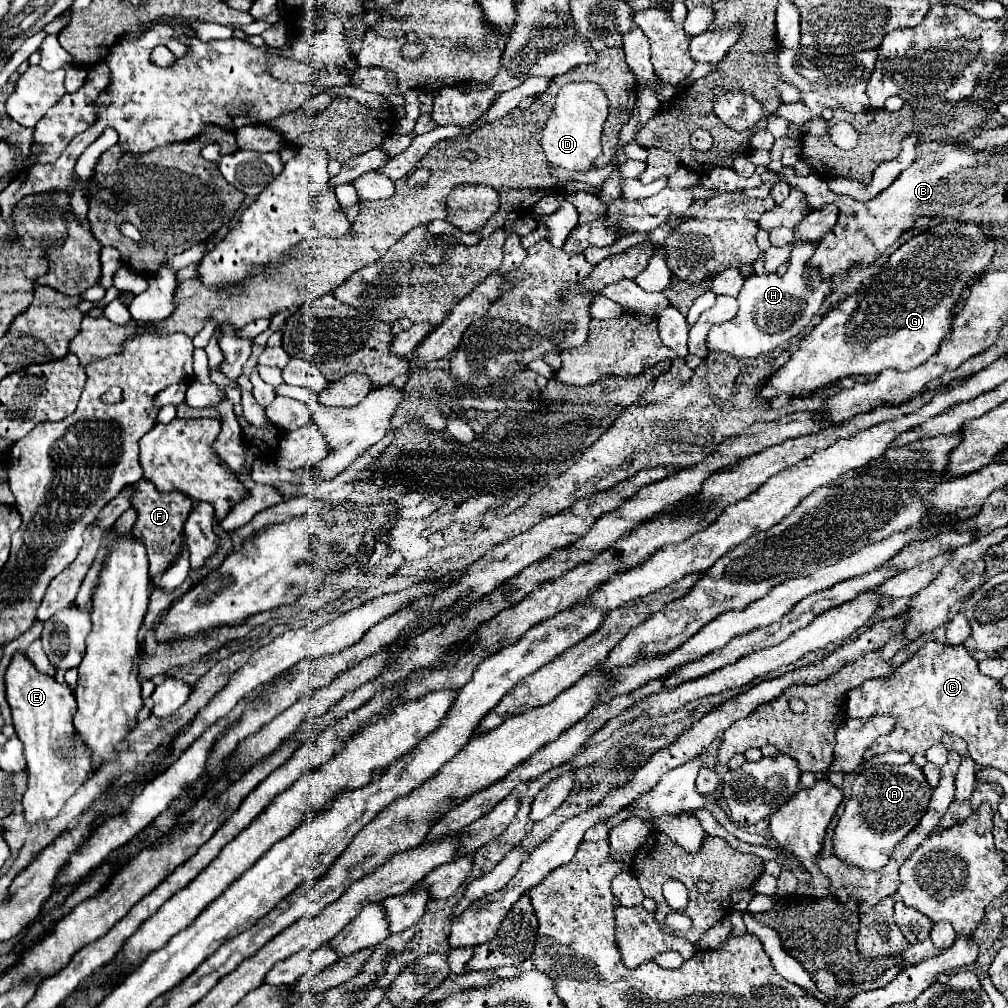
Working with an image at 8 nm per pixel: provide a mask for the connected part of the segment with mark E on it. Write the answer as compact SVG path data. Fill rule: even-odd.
M22 651L12 655L4 675L4 685L14 729L24 743L24 757L28 763L28 787L22 797L26 823L32 825L42 819L54 819L76 789L88 781L92 771L92 759L82 755L82 743L78 743L78 735L74 735L72 729L72 715L76 707L74 693L70 687L58 683L56 677L40 673Z

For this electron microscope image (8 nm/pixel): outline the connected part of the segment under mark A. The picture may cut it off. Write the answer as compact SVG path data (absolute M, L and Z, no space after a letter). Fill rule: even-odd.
M876 765L864 769L852 783L852 797L834 829L834 857L842 863L864 869L880 871L894 847L918 825L926 813L932 789L920 767L906 765Z

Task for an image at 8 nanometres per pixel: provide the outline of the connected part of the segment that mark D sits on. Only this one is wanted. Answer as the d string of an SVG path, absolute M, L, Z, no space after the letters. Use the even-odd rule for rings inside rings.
M570 83L564 85L556 97L552 115L546 121L546 127L540 131L540 147L546 153L546 159L552 165L566 167L570 171L592 171L596 157L602 153L600 133L608 115L608 105L604 93L594 83Z

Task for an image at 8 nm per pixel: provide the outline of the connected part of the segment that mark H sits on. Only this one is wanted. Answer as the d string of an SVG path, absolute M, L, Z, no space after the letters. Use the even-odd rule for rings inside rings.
M798 245L790 259L788 271L784 275L778 273L754 273L746 277L740 293L738 293L738 315L732 321L726 321L718 327L712 327L708 335L708 351L724 351L736 357L758 357L772 353L778 345L792 341L818 313L826 297L832 293L832 281L824 279L818 287L812 287L806 281L806 275L816 277L818 269L808 265L810 261L810 245Z

